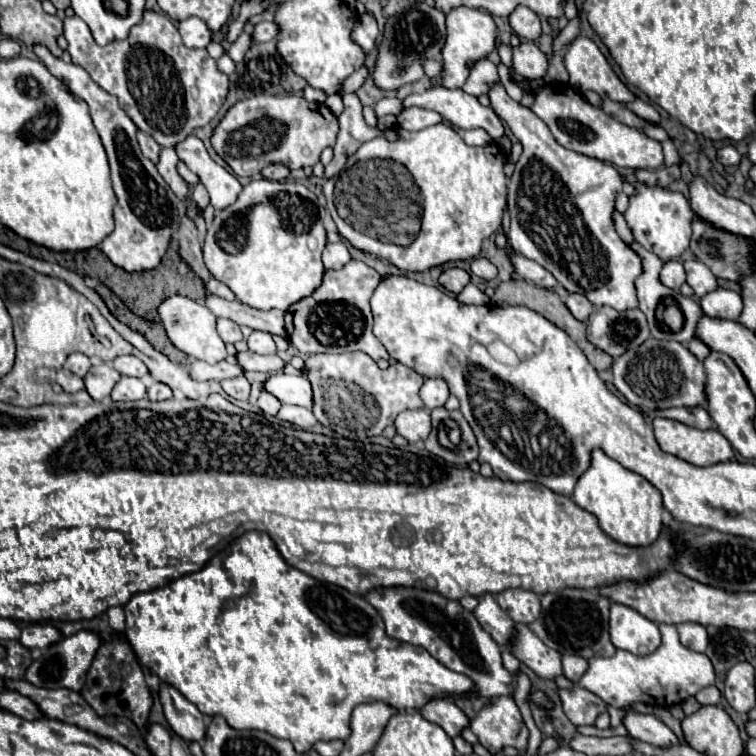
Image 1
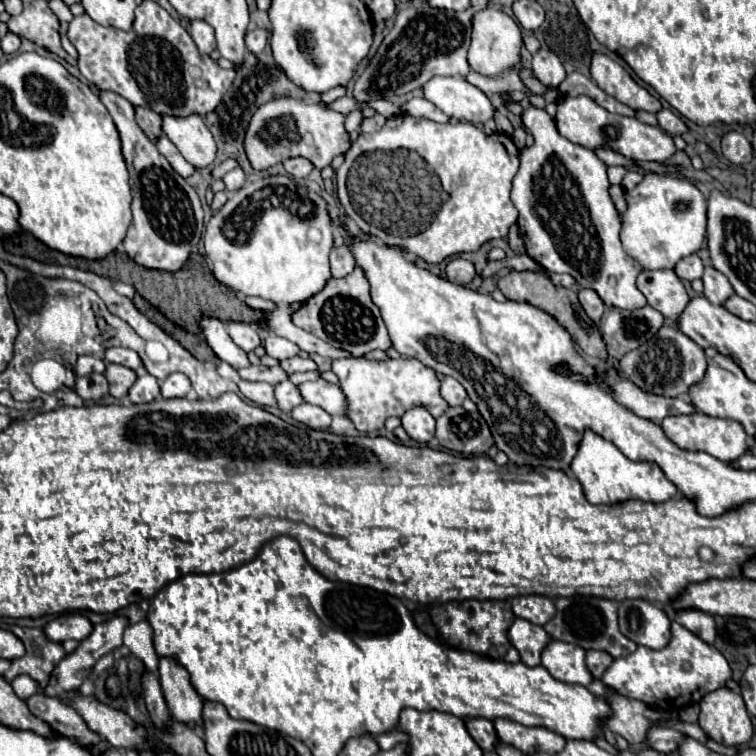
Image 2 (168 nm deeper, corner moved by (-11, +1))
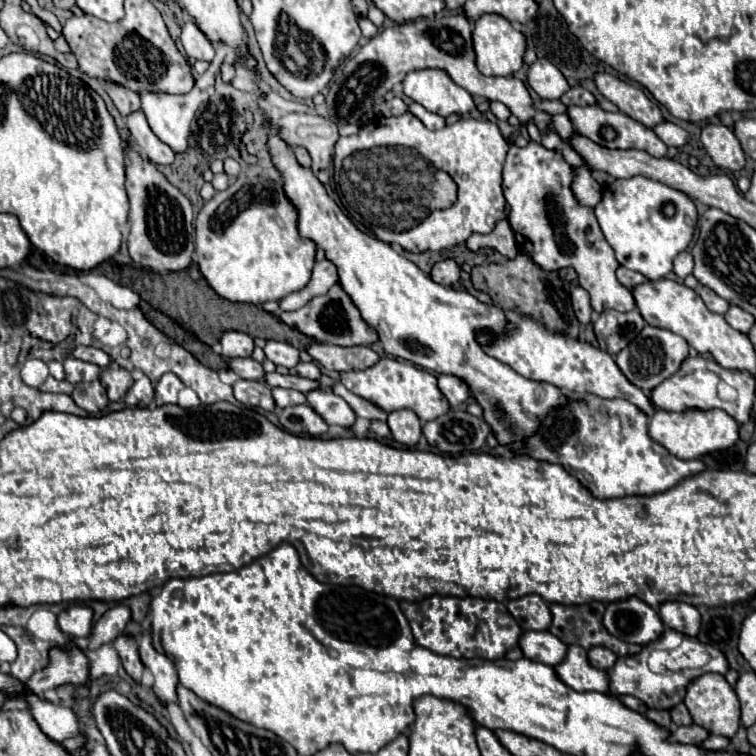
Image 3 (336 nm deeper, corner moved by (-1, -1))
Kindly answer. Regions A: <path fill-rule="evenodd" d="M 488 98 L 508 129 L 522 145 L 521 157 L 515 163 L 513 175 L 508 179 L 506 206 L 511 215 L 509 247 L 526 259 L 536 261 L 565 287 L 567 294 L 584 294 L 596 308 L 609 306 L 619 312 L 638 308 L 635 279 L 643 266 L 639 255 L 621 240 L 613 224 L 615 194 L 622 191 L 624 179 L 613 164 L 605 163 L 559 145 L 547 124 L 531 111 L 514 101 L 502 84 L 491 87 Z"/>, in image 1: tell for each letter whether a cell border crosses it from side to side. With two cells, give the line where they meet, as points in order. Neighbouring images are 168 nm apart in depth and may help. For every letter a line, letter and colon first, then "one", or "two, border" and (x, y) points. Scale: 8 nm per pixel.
A: one

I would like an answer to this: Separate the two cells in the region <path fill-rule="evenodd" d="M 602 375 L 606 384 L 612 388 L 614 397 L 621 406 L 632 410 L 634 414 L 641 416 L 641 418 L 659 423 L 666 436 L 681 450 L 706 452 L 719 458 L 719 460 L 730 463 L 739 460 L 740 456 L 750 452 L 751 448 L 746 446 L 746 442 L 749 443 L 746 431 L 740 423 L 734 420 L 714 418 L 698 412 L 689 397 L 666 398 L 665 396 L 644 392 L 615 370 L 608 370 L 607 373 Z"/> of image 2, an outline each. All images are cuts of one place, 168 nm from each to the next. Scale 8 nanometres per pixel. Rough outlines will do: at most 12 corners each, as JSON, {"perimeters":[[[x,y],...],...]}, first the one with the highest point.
{"perimeters":[[[615,370],[602,375],[617,402],[660,424],[697,412],[689,397],[649,394]],[[694,414],[660,425],[681,450],[730,463],[751,450],[734,420]]]}

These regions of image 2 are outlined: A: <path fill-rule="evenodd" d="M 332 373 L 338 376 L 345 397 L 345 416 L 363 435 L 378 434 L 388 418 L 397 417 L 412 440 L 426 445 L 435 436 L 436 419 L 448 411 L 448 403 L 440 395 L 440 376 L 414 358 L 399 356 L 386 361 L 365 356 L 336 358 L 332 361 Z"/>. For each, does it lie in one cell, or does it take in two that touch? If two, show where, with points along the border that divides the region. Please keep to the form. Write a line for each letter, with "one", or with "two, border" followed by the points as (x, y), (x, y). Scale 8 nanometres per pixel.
A: two, border (401, 418), (410, 407), (420, 406), (435, 419)

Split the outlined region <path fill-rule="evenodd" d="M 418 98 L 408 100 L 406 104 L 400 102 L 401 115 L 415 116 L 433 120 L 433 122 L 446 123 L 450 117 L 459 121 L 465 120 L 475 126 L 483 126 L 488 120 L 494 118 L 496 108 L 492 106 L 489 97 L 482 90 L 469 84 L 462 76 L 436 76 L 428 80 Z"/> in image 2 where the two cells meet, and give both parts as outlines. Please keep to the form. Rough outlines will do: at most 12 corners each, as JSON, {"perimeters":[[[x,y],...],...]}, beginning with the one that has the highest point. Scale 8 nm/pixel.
{"perimeters":[[[462,76],[433,77],[419,92],[446,116],[477,127],[496,112]],[[418,98],[400,102],[401,115],[446,123],[450,120],[435,104]]]}

